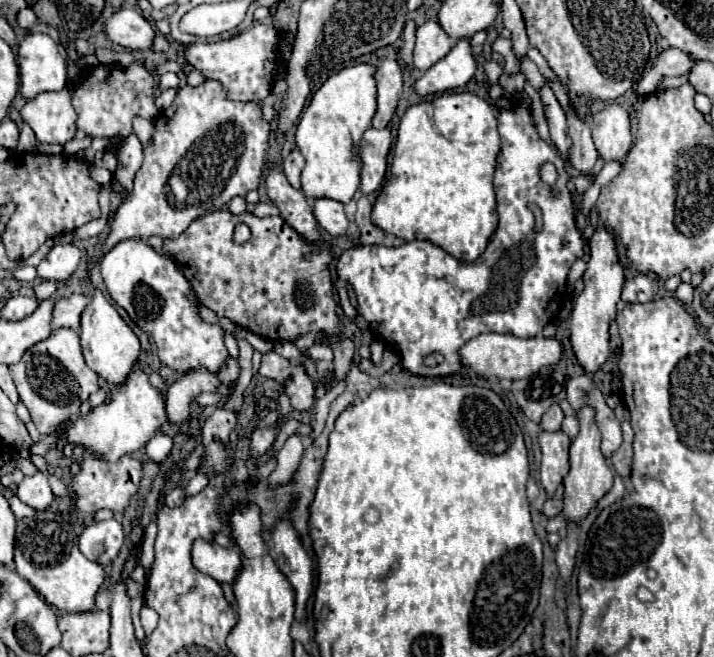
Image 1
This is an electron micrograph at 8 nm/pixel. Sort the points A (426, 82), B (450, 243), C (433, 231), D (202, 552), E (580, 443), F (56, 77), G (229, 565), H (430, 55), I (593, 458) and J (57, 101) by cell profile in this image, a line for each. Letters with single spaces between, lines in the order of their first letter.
A
B C
D G
E I
F
H
J

